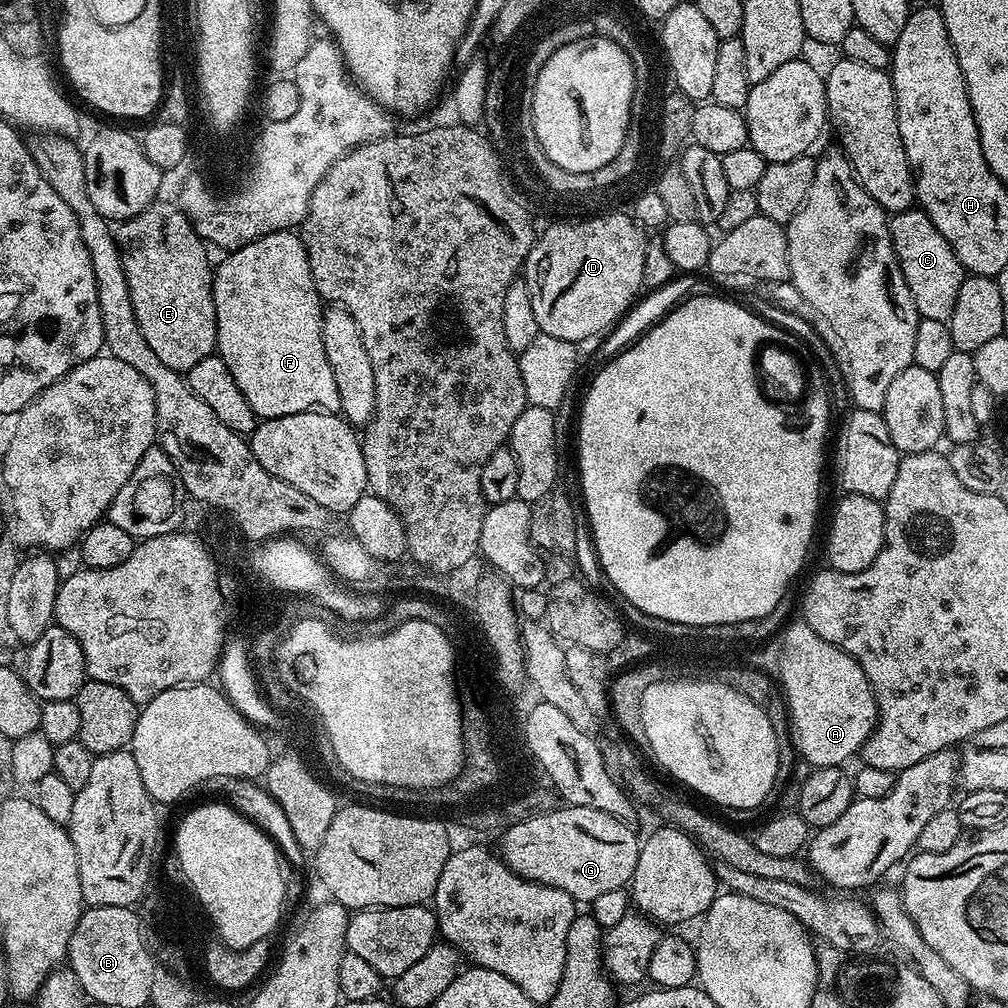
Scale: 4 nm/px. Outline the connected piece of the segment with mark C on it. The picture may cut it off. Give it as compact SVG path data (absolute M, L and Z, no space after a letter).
M916 206L895 213L888 229L892 235L892 249L896 261L902 270L902 278L910 290L910 298L914 298L916 313L922 320L934 318L948 321L950 314L954 314L954 301L958 298L958 290L962 290L966 275L950 242L946 242L946 238L938 234L938 226L934 226L934 222L930 222L926 213Z

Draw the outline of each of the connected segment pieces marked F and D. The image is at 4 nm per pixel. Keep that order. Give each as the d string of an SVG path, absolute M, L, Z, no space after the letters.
M295 231L271 232L260 236L256 240L249 240L241 248L233 248L221 264L215 265L212 274L212 293L214 294L214 306L216 307L216 352L224 359L230 374L234 374L234 382L238 382L238 390L246 397L246 402L254 410L254 414L260 420L270 418L282 418L286 414L298 414L299 412L340 412L340 399L338 398L338 386L334 383L334 374L330 371L330 362L326 362L326 350L322 350L322 301L318 290L314 286L314 278L310 270L308 255L304 249L304 241Z
M608 216L607 219L593 220L589 224L580 224L577 227L558 227L553 228L548 235L544 236L540 244L535 247L535 252L531 252L524 260L522 269L522 279L524 284L530 290L530 303L534 306L534 318L538 318L538 326L543 335L550 338L562 338L566 342L579 345L580 340L588 340L591 336L607 333L625 315L641 295L644 288L644 279L642 278L642 265L646 262L646 246L648 240L646 233L633 227L629 220L623 216Z

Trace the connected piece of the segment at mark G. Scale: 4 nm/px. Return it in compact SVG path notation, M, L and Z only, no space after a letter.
M586 806L559 807L553 807L528 821L518 822L517 825L503 829L500 837L504 837L500 840L498 852L508 869L517 872L523 880L562 890L577 902L591 902L610 890L631 885L634 866L638 866L641 841L638 836L636 840L635 834L628 829L629 825L602 810Z

